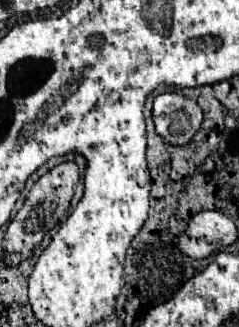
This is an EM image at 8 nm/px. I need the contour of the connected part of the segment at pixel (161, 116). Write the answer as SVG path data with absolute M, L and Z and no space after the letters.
M161 93L153 103L155 131L171 145L185 145L199 131L203 111L197 101L179 93Z

